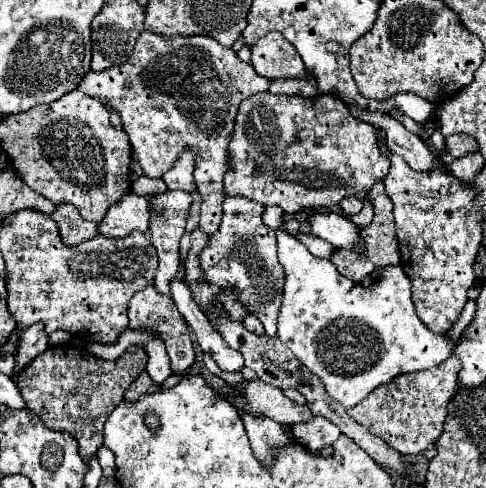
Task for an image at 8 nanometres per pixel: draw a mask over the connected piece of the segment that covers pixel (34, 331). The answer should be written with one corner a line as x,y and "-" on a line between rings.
30,325
30,329
24,329
16,353
16,371
18,375
36,355
44,353
48,349
48,335
42,333
42,325

